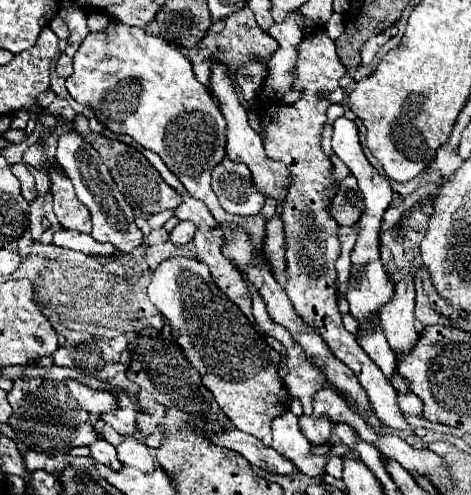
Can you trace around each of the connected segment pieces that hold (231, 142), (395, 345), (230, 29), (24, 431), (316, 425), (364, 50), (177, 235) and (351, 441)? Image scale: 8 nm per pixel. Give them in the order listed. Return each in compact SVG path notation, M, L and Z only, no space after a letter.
M211 58L211 94L213 98L217 98L219 102L219 110L223 114L223 118L227 120L227 130L225 130L225 138L227 138L227 156L231 160L237 160L237 162L245 162L253 174L253 182L257 186L257 190L261 190L265 196L273 196L277 198L277 202L283 200L285 192L287 192L287 184L289 184L289 170L283 162L279 160L273 160L265 154L263 150L263 142L259 138L259 134L249 126L247 122L247 108L245 108L245 102L241 100L241 96L237 94L235 86L233 86L233 78L229 74L229 68L217 60Z
M405 274L395 284L393 298L381 306L381 328L395 352L413 350L419 330L415 328L415 288L413 274Z
M247 6L225 18L225 28L219 34L205 36L201 44L231 70L243 66L253 56L261 56L267 62L277 50L277 42L257 26Z
M19 378L15 380L7 400L13 408L9 424L15 436L35 452L45 454L65 454L75 446L91 446L97 442L99 434L93 430L89 422L89 414L79 402L69 394L63 382L55 382L49 378Z
M303 414L299 418L299 428L311 440L313 446L319 446L319 444L327 442L329 436L331 436L331 422L329 422L327 416L313 418L313 416L305 416Z
M385 30L385 32L381 32L381 34L375 34L375 36L371 36L363 46L361 46L361 64L369 64L373 58L375 58L375 54L377 54L377 50L387 42L391 38L391 34L389 34L389 30Z
M179 222L179 224L173 228L173 232L171 232L171 242L173 242L175 246L183 246L183 244L187 244L187 242L193 240L193 234L195 234L193 222Z
M337 422L337 424L335 424L335 432L339 434L341 442L345 442L351 450L355 450L355 446L357 446L357 442L359 442L359 434L357 434L357 430L355 430L353 426L349 426L349 424L345 424L345 422Z

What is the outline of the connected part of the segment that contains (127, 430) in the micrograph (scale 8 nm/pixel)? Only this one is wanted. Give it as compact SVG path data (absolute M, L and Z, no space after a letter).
M115 394L115 398L119 400L117 406L119 410L113 412L105 412L101 414L101 420L107 422L109 426L113 426L117 432L121 434L137 434L135 430L135 416L137 416L137 406L131 402L131 398L127 394Z

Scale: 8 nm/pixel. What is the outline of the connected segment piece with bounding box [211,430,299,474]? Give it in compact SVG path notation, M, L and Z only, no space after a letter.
M227 430L227 432L219 432L219 434L211 434L211 440L217 446L239 452L253 466L259 466L271 474L295 474L295 472L299 472L297 466L289 458L283 458L273 448L267 448L265 444L261 444L261 440L257 440L249 434L243 434L241 430Z

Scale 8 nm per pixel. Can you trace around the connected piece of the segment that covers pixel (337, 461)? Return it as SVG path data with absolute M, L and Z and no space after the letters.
M331 456L331 458L327 460L325 472L331 474L333 478L341 478L341 474L343 474L343 460L341 460L341 456Z

